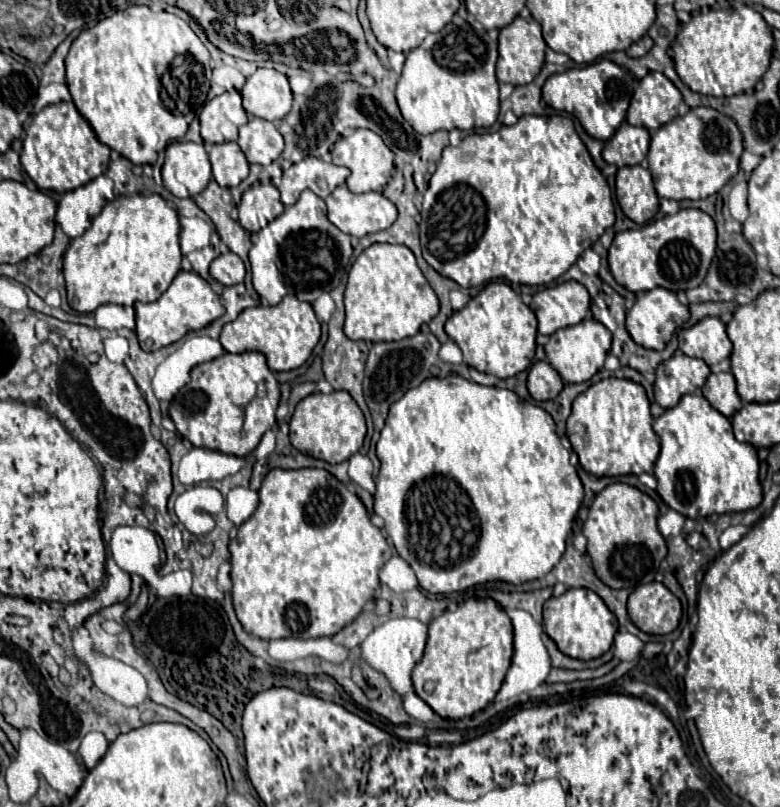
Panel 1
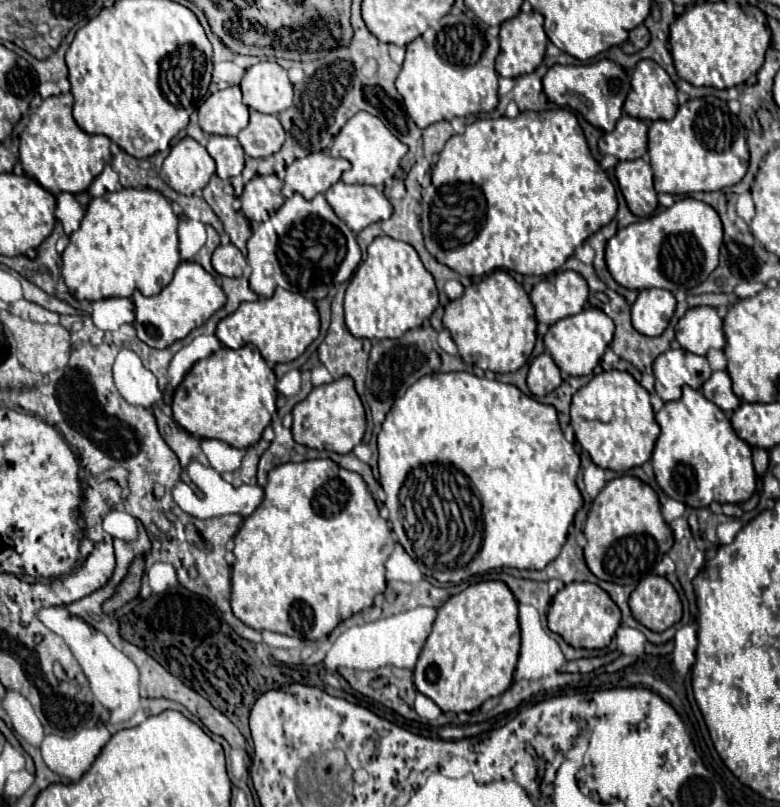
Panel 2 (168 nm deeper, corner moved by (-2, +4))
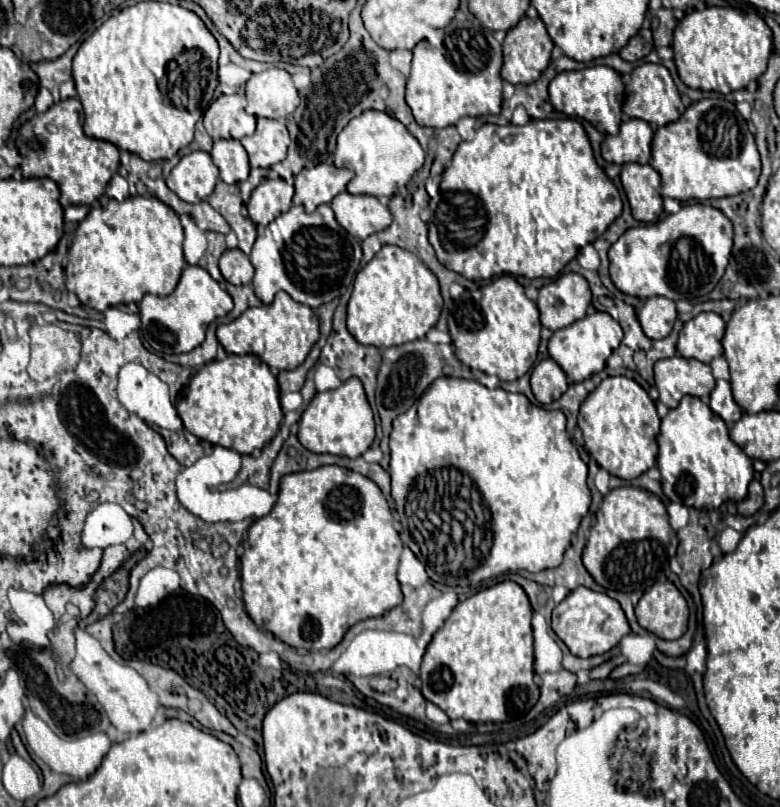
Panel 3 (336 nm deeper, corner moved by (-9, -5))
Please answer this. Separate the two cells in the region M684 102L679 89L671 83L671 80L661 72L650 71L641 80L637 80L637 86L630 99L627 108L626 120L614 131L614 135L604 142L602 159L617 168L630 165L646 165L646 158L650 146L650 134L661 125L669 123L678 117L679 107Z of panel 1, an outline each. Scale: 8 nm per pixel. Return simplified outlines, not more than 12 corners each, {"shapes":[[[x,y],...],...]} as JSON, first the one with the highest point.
{"shapes":[[[650,71],[630,99],[626,121],[651,133],[678,117],[684,102]],[[623,121],[604,142],[617,168],[646,165],[651,132]]]}

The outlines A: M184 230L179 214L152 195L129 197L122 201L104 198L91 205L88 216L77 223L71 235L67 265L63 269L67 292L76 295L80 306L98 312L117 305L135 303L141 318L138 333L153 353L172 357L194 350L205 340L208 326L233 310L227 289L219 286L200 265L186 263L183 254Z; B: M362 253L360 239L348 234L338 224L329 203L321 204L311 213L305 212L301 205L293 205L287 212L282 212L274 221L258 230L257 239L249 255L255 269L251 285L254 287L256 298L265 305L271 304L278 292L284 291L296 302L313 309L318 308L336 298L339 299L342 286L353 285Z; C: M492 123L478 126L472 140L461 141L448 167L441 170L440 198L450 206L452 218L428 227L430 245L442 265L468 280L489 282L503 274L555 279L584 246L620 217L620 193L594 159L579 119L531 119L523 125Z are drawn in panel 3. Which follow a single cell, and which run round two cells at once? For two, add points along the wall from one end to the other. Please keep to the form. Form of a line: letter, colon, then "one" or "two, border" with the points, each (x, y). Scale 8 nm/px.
A: two, border (187, 264), (181, 270), (175, 286), (169, 293), (166, 295), (146, 293), (136, 304)
B: one
C: one

